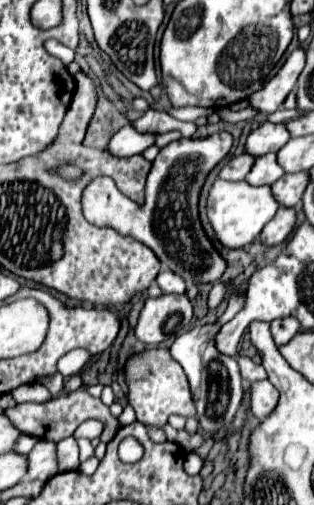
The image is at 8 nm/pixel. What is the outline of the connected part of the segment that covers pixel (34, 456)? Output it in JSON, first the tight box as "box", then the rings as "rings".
{"box":[28,438,56,482],"rings":[[[42,438],[28,454],[28,478],[46,482],[56,474],[56,442],[44,442]]]}

